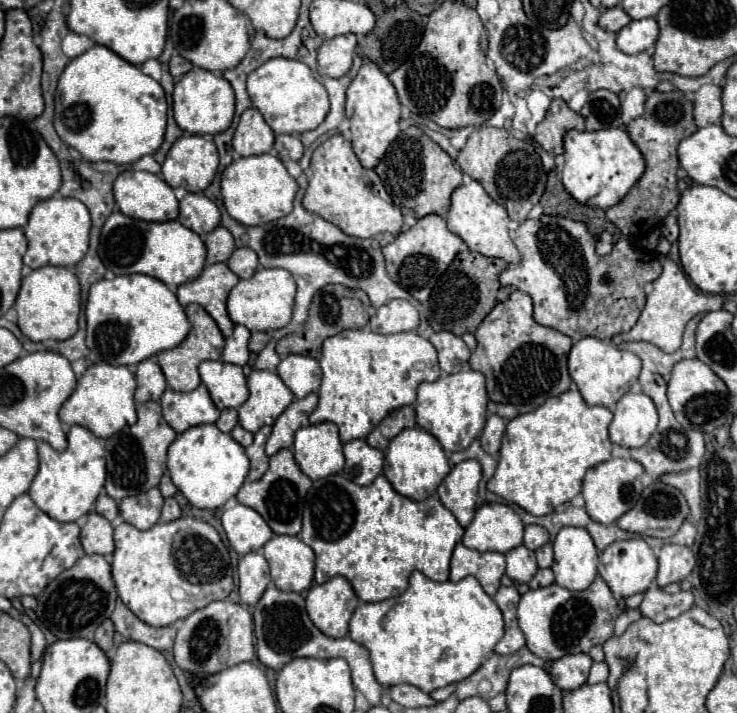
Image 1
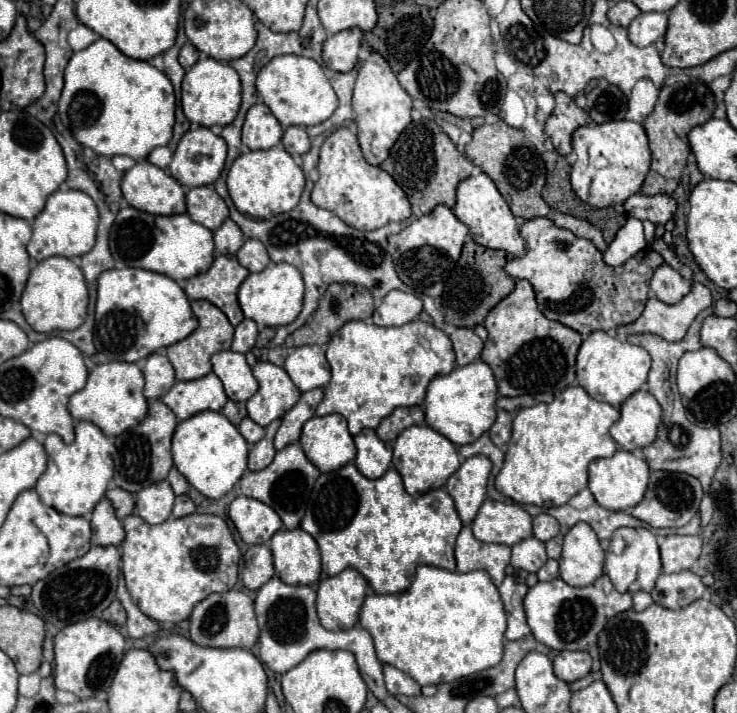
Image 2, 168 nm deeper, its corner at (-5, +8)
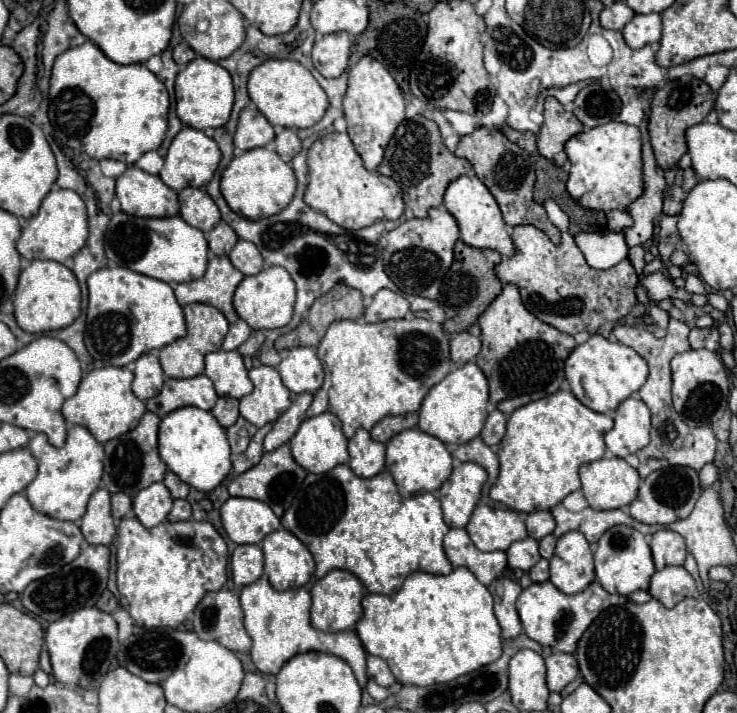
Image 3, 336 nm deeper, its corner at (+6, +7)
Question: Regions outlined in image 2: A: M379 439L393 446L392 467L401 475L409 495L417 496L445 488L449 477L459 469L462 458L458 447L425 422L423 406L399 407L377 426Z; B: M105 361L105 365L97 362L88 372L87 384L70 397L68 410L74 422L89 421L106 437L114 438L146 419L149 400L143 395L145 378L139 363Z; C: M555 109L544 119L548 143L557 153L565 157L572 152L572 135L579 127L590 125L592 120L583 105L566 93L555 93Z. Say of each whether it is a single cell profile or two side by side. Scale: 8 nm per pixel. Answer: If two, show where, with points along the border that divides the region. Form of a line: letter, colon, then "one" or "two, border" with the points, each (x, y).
A: two, border (425, 424), (407, 426), (396, 437), (393, 444)
B: one
C: one

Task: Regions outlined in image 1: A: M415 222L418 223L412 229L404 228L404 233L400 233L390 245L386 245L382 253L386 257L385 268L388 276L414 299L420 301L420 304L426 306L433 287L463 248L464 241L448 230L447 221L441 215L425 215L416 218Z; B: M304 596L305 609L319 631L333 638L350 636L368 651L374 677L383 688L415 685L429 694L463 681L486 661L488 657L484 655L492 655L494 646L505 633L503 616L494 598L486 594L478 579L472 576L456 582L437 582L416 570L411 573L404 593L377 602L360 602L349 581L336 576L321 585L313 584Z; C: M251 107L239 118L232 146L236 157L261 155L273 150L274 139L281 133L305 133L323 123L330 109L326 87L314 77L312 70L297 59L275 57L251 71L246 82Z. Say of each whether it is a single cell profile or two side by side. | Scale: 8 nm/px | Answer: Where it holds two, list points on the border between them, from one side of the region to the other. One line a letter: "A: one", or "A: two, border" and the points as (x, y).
A: one
B: two, border (360, 602), (353, 610), (349, 619), (349, 635)
C: two, border (251, 106), (259, 112), (275, 136)

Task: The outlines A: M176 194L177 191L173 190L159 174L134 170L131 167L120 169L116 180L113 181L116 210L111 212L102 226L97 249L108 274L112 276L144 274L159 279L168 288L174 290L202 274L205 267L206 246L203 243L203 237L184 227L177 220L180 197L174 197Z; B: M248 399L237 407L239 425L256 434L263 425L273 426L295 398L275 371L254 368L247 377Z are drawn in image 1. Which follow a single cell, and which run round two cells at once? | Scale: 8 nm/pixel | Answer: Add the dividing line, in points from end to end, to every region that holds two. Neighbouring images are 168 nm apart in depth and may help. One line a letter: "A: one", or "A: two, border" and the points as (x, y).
A: two, border (116, 209), (128, 216), (141, 220), (176, 220)
B: one

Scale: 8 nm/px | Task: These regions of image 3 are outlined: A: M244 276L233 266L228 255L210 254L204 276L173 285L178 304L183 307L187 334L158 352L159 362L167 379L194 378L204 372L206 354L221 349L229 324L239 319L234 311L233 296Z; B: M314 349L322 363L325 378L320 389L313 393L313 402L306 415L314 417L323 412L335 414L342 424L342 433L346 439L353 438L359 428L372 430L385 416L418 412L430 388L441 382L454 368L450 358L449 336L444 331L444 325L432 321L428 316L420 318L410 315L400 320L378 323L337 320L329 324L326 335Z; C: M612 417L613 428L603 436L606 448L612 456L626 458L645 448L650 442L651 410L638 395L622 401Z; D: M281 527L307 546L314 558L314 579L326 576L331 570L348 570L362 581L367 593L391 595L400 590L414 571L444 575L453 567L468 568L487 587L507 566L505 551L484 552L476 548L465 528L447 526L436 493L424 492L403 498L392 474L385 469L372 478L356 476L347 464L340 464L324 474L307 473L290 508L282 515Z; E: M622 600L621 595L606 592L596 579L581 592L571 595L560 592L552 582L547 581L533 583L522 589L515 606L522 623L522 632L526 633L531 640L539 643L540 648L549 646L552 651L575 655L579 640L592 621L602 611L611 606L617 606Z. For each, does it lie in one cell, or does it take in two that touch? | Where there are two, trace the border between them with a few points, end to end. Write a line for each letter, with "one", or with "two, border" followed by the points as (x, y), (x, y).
A: two, border (182, 306), (193, 302), (207, 303), (215, 307), (229, 323)
B: one
C: one
D: two, border (450, 528), (442, 540), (442, 546), (443, 552), (452, 567)
E: one

